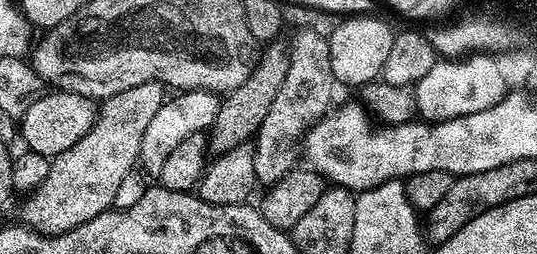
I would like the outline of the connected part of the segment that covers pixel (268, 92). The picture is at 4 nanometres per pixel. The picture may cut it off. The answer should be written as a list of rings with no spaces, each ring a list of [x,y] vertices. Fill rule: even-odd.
[[[282,40],[265,43],[248,80],[244,80],[244,84],[229,91],[221,99],[210,134],[210,146],[215,155],[228,152],[236,144],[242,144],[257,135],[260,124],[264,124],[264,116],[268,116],[268,112],[272,109],[272,100],[276,100],[276,92],[280,92],[284,84],[284,76],[288,76],[290,49],[291,47],[286,42],[282,43]]]

